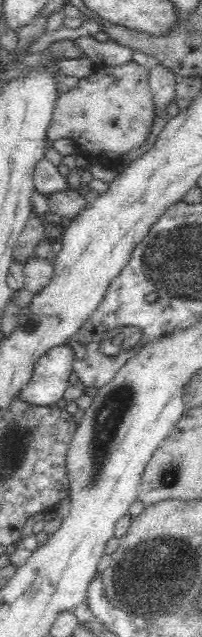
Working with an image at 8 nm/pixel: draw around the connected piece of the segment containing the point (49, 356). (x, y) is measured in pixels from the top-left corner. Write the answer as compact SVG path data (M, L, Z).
M66 344L49 348L36 360L31 380L21 388L20 398L37 406L59 402L69 385L73 360L73 349Z

